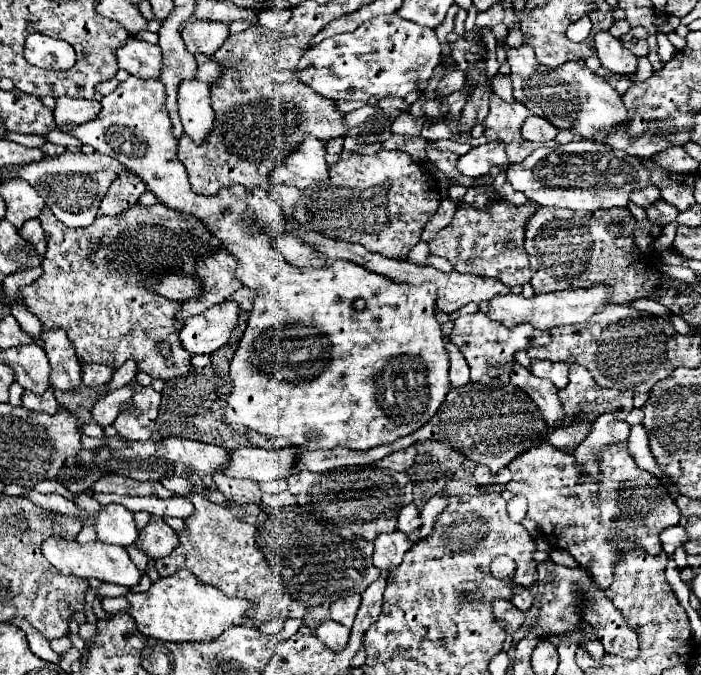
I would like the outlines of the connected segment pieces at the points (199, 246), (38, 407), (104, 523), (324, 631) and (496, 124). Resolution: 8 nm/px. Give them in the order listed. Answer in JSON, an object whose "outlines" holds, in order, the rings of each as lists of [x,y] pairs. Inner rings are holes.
{"outlines":[[[[135,204],[117,216],[97,216],[87,228],[69,228],[45,208],[39,222],[47,238],[45,272],[19,290],[25,308],[35,314],[43,326],[63,328],[75,346],[77,358],[83,362],[119,368],[125,360],[135,358],[137,368],[153,378],[171,380],[187,374],[191,370],[191,356],[181,350],[181,342],[177,340],[183,324],[173,320],[183,304],[145,290],[141,282],[147,282],[153,274],[169,272],[169,268],[185,268],[185,272],[191,274],[195,260],[217,250],[221,242],[213,238],[199,220],[193,220],[193,216],[181,216],[179,212],[163,208],[163,204],[151,208]],[[93,238],[101,240],[105,248],[89,256],[87,244],[93,242]],[[135,252],[145,252],[145,258],[151,256],[153,260],[135,260]],[[159,340],[169,342],[171,358],[159,354]]],[[[29,390],[23,392],[21,396],[21,404],[27,408],[27,410],[35,410],[35,412],[47,412],[47,414],[53,414],[59,410],[59,404],[55,400],[55,394],[53,390],[47,390],[43,394],[33,394]]],[[[107,504],[95,518],[95,530],[99,542],[131,546],[137,540],[137,524],[133,512],[121,504]]],[[[333,620],[323,622],[315,632],[317,632],[317,638],[323,640],[323,644],[325,644],[329,650],[333,650],[333,652],[345,650],[345,646],[347,646],[347,642],[349,642],[349,634],[351,634],[349,628],[341,626],[341,624],[333,622]]],[[[491,94],[491,110],[485,126],[485,136],[489,140],[501,140],[507,148],[509,164],[519,164],[527,158],[529,152],[537,144],[529,144],[521,138],[521,124],[527,118],[529,111],[521,102],[505,102],[497,94]]]]}

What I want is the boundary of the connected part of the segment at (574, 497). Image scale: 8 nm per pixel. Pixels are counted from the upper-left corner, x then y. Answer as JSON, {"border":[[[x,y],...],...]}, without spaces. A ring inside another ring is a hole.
{"border":[[[543,442],[509,464],[513,478],[505,488],[525,496],[529,502],[527,518],[537,522],[541,532],[549,538],[549,544],[567,550],[581,568],[593,574],[595,586],[607,590],[613,582],[613,560],[617,560],[617,552],[605,544],[605,532],[617,524],[617,516],[625,516],[625,532],[633,532],[645,552],[659,552],[659,534],[675,526],[681,514],[661,480],[635,464],[627,444],[605,446],[597,466],[599,482],[585,478],[571,452],[557,450],[553,444]]]}

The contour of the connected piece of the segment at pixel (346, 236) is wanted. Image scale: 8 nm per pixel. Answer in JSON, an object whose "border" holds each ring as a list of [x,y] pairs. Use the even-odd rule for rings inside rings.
{"border":[[[379,150],[375,154],[341,152],[339,162],[329,166],[329,180],[317,186],[305,188],[295,204],[293,220],[301,224],[307,232],[319,232],[333,240],[363,244],[369,252],[383,254],[387,258],[405,260],[409,250],[421,240],[421,232],[429,218],[437,212],[441,194],[435,178],[419,164],[415,164],[405,152],[399,150]]]}

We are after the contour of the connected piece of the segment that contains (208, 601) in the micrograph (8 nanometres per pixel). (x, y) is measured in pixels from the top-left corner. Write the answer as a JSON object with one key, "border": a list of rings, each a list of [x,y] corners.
{"border":[[[177,570],[175,574],[151,584],[147,592],[129,592],[127,614],[135,620],[137,630],[145,636],[163,642],[189,642],[189,640],[213,640],[225,628],[241,624],[247,618],[251,602],[243,598],[229,598],[215,586],[203,584],[189,570]]]}

